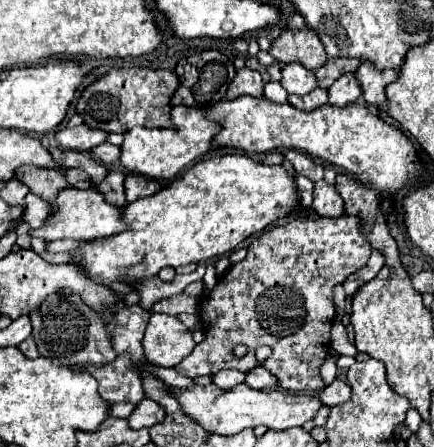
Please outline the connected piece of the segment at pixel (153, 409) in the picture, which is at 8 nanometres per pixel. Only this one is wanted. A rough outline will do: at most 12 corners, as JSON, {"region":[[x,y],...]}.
{"region":[[143,399],[127,417],[131,429],[165,419],[159,403]]}

